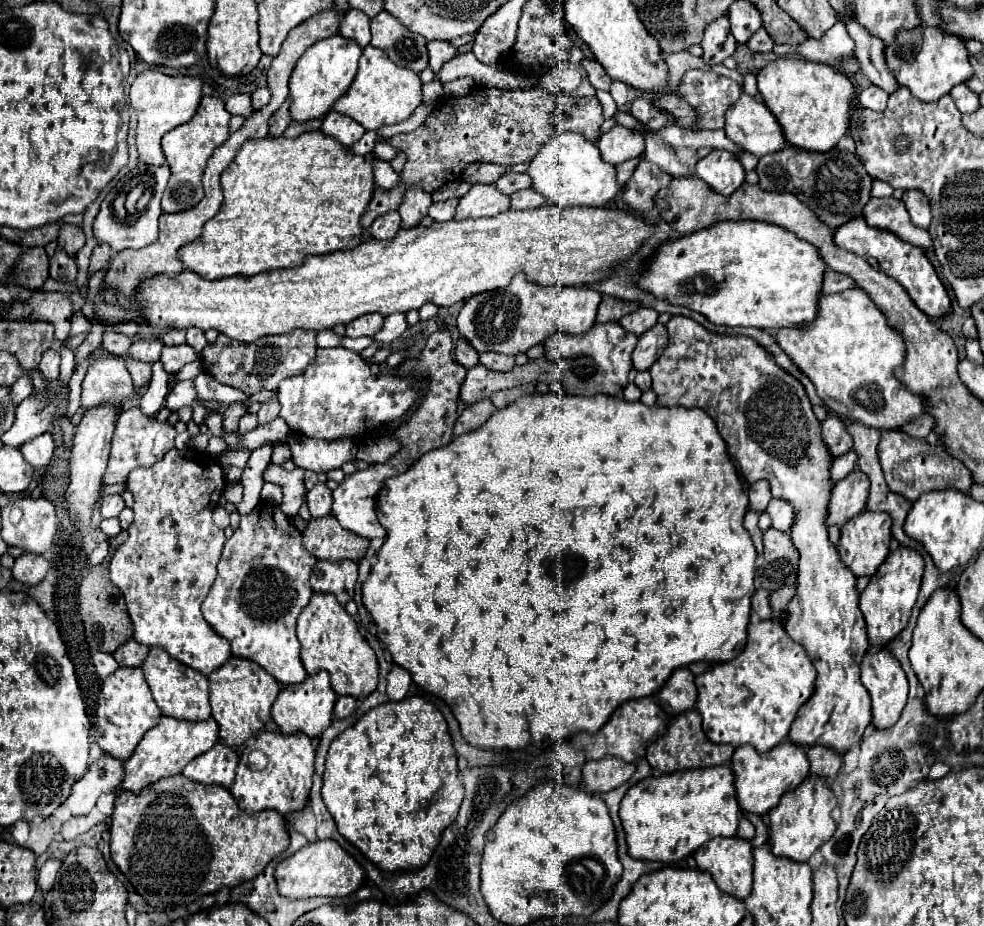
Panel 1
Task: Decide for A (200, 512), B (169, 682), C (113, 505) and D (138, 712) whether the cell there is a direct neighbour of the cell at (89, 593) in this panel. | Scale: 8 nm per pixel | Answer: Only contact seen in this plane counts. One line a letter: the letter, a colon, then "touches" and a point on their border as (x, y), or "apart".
A: touches (124, 601)
B: apart
C: apart
D: touches (102, 651)

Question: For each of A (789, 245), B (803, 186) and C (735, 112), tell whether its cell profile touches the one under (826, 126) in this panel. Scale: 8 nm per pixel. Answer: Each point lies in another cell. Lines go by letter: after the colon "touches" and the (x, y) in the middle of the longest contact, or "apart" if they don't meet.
A: apart
B: touches (810, 150)
C: touches (775, 119)

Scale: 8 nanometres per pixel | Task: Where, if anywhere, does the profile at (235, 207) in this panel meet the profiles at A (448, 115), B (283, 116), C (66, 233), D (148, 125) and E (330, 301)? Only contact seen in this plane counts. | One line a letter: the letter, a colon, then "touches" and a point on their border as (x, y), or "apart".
A: touches (366, 209)
B: touches (275, 137)
C: apart
D: apart
E: touches (272, 269)

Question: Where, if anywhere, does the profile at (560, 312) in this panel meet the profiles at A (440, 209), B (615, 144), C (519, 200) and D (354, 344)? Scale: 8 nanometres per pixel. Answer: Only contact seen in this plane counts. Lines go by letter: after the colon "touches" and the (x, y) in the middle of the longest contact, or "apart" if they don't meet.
A: apart
B: apart
C: apart
D: apart

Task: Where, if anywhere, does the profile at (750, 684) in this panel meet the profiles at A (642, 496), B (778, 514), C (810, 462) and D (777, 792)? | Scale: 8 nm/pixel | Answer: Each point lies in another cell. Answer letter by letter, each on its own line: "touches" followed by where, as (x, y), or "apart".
A: touches (741, 652)
B: apart
C: touches (813, 667)
D: touches (757, 750)

